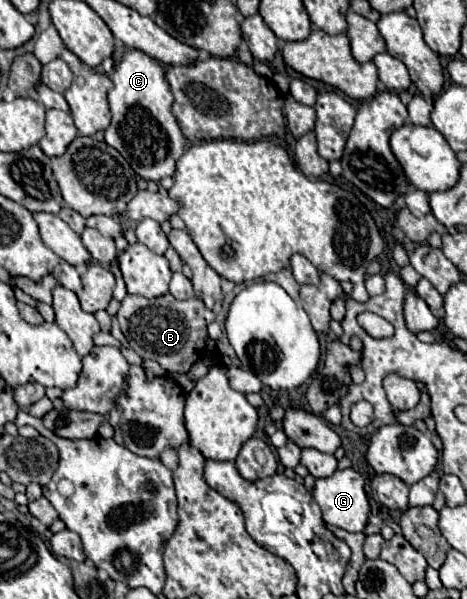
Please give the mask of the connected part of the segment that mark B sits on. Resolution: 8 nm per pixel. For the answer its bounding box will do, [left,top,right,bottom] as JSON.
[117,294,215,372]

